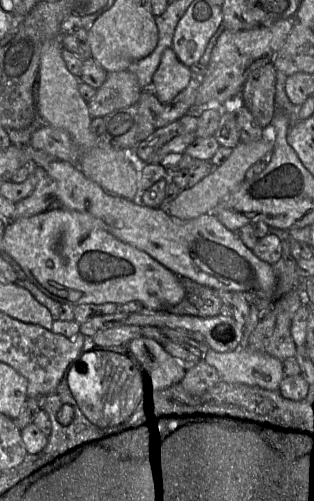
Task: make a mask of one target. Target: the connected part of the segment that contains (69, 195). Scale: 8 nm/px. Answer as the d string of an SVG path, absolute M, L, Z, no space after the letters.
M57 159L43 168L56 181L56 196L63 208L91 215L98 221L98 226L147 253L178 277L188 278L215 291L241 292L249 300L275 302L277 277L272 265L255 256L214 214L191 220L177 219L160 208L152 209L106 192L67 161Z

